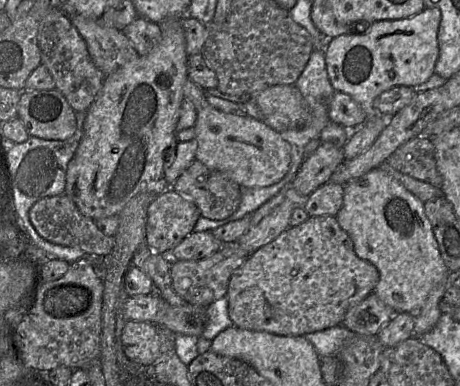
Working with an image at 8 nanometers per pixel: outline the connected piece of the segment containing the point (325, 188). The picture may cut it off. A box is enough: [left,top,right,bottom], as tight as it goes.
[302,182,344,216]

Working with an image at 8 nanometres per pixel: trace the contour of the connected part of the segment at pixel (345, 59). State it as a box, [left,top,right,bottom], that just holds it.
[324,7,440,118]

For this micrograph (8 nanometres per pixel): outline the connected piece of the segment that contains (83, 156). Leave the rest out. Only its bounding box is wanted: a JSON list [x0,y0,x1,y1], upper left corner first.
[65,18,188,220]

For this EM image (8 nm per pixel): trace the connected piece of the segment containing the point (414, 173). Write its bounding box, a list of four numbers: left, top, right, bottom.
[386,136,443,187]

